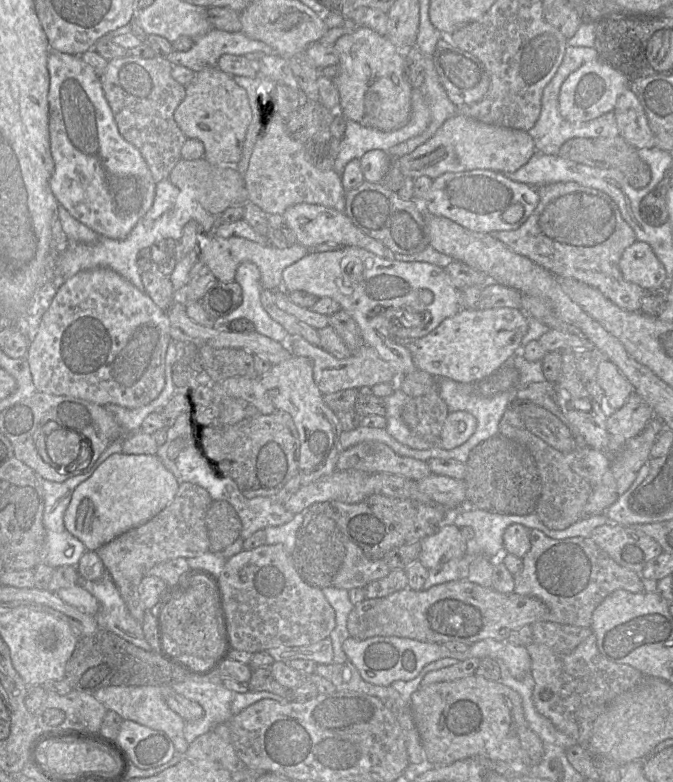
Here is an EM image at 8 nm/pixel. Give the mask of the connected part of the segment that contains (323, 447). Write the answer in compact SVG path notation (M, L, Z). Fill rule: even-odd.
M293 355L290 359L273 365L266 374L261 375L258 379L266 391L277 389L277 396L272 399L275 409L288 412L297 428L300 439L301 486L333 473L341 452L339 438L343 430L339 419L325 404L323 394L315 384L312 361L307 357Z

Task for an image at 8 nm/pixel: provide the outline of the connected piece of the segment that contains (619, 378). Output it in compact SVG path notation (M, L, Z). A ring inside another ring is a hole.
M607 358L599 363L596 378L605 392L606 403L601 402L601 408L607 417L621 409L629 397L635 393L632 384Z

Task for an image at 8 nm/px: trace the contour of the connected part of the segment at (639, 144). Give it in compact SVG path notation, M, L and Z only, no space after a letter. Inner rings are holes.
M630 87L618 97L613 113L619 135L636 149L655 147L655 138L639 99Z

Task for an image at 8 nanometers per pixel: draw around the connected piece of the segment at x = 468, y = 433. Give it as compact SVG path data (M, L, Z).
M457 411L448 414L439 438L439 446L452 450L464 444L475 432L476 418L466 412Z

